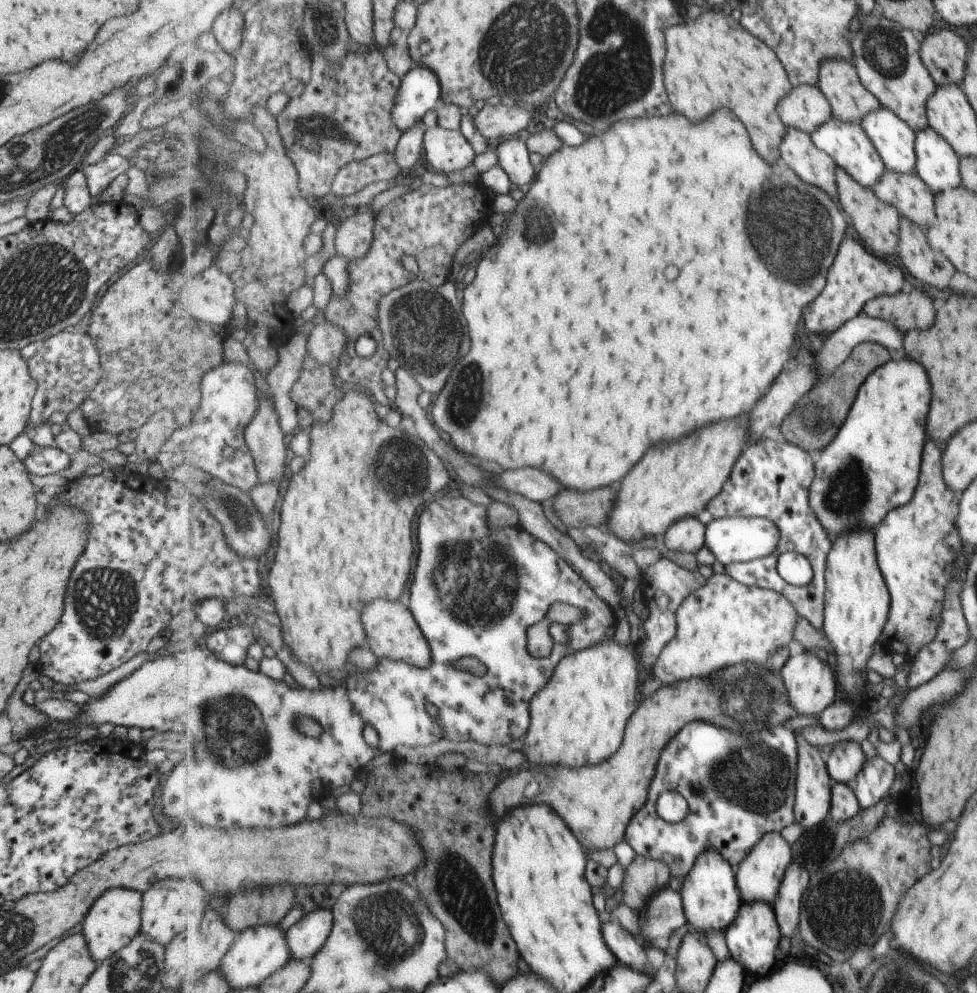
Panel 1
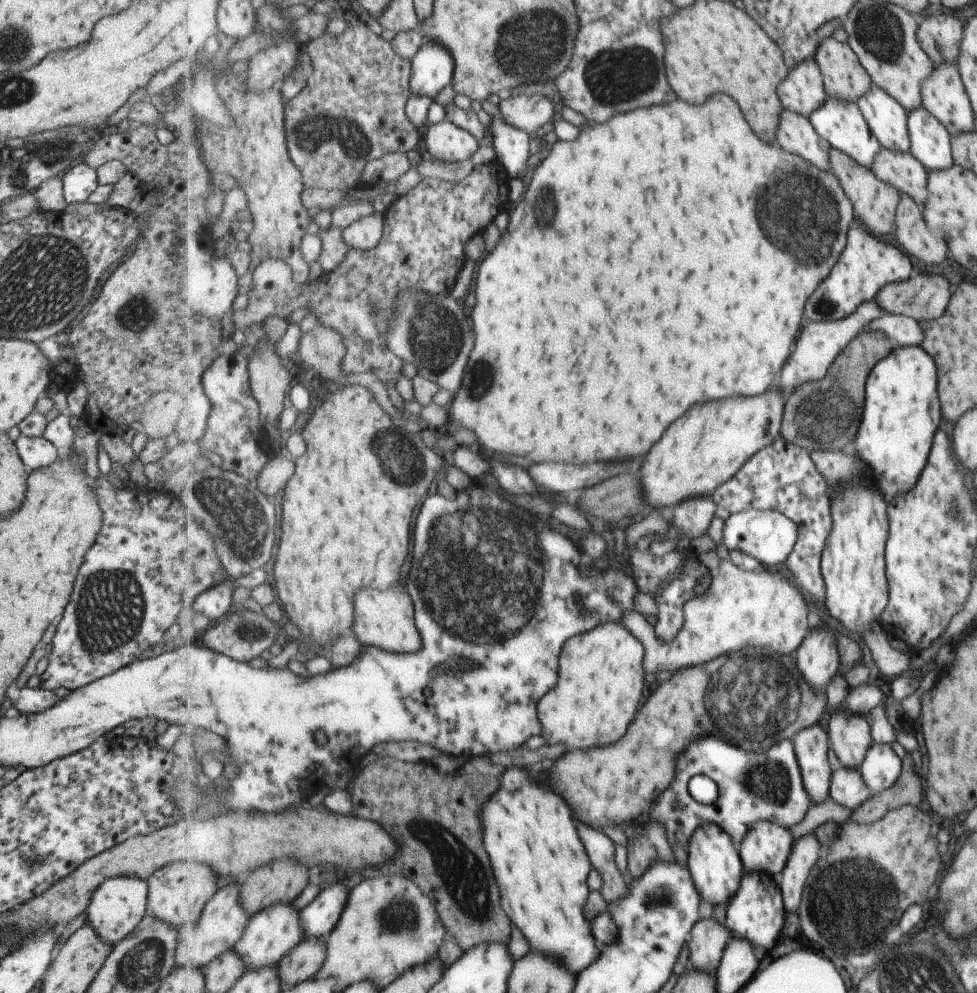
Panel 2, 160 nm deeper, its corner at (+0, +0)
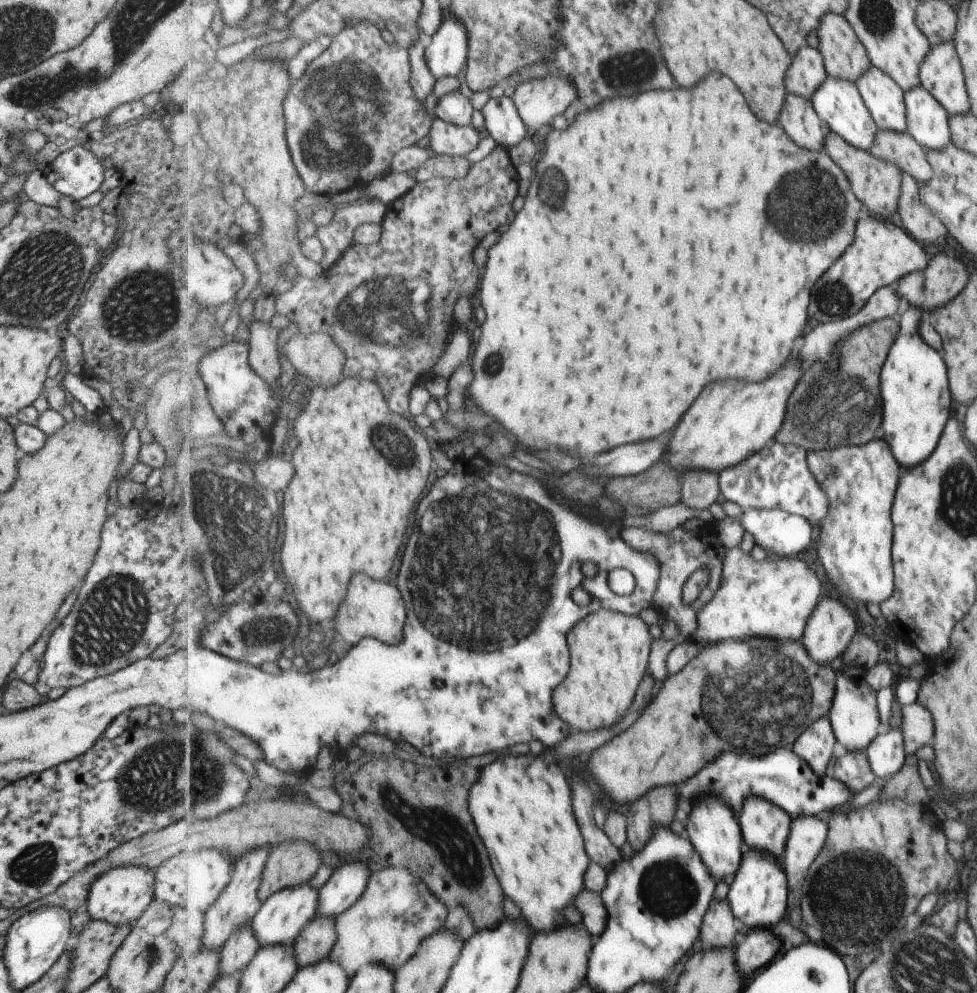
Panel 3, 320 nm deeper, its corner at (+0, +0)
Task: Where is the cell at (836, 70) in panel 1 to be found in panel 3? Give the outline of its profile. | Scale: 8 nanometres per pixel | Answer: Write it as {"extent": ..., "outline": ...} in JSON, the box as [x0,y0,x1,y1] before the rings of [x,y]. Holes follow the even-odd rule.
{"extent":[817,14,870,82],"outline":[[[827,14],[817,34],[829,75],[854,82],[870,67],[866,49],[844,14]]]}

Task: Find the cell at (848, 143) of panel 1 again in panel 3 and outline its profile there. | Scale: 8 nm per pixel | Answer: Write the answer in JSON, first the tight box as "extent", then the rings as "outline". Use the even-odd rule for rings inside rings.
{"extent":[813,75,879,150],"outline":[[[829,75],[826,82],[814,94],[813,102],[819,116],[829,124],[831,130],[845,137],[855,148],[868,150],[879,128],[869,114],[853,81]]]}

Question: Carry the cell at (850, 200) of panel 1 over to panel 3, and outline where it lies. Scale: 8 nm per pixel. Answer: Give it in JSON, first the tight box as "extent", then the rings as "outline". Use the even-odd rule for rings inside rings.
{"extent":[824,130,899,219],"outline":[[[833,130],[827,135],[824,148],[846,172],[854,195],[863,201],[866,212],[873,214],[873,217],[889,219],[897,208],[899,198],[899,167],[873,156],[868,150],[855,148],[845,137]]]}

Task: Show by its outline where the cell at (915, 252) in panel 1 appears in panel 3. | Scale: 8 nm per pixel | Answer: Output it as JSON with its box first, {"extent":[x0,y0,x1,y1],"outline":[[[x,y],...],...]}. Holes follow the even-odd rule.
{"extent":[899,172,947,244],"outline":[[[906,172],[901,174],[901,196],[899,196],[899,222],[903,230],[909,233],[916,241],[927,242],[927,244],[944,244],[947,229],[941,221],[933,216],[929,209],[921,204],[917,197],[919,184]]]}

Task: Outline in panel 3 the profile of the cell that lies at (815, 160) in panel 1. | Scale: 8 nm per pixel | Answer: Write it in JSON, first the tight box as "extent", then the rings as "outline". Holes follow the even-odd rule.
{"extent":[779,93,831,151],"outline":[[[788,93],[779,122],[795,143],[810,151],[825,150],[827,135],[831,128],[814,107],[813,100]]]}

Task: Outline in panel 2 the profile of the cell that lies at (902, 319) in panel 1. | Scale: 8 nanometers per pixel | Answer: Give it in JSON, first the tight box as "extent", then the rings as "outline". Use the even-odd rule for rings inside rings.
{"extent":[875,269,949,321],"outline":[[[933,269],[925,273],[917,271],[915,276],[911,276],[910,279],[886,284],[879,290],[875,300],[885,314],[903,315],[916,321],[933,320],[933,318],[941,316],[947,306],[947,300],[949,300],[947,286],[949,286],[947,280],[941,274],[933,272]]]}

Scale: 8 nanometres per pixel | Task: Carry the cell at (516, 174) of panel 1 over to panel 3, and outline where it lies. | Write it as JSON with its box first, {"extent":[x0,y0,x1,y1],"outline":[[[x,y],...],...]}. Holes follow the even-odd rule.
{"extent":[480,96,532,149],"outline":[[[513,96],[489,98],[480,112],[489,134],[507,149],[532,136]]]}

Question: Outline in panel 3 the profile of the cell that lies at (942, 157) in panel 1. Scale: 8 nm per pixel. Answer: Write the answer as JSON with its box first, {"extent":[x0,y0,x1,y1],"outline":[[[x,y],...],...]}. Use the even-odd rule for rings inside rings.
{"extent":[906,84,950,152],"outline":[[[920,84],[907,90],[906,131],[925,152],[940,151],[950,142],[949,116],[946,109]]]}

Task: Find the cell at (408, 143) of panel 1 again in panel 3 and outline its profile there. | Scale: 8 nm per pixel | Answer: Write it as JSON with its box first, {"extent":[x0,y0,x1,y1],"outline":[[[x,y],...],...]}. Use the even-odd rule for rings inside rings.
{"extent":[410,42,436,103],"outline":[[[421,42],[413,43],[410,46],[410,63],[412,66],[412,77],[410,83],[413,85],[416,98],[422,103],[425,98],[434,92],[436,76],[430,71],[426,59],[427,47]]]}

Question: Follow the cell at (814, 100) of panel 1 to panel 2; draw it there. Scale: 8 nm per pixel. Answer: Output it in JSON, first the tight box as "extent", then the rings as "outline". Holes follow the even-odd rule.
{"extent":[778,57,829,117],"outline":[[[816,57],[803,61],[790,69],[790,74],[778,88],[785,109],[810,117],[829,96],[822,69]]]}

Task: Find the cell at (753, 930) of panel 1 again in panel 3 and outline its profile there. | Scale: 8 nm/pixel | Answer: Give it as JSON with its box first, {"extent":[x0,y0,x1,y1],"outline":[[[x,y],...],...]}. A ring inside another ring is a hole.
{"extent":[727,849,790,929],"outline":[[[745,849],[736,874],[736,879],[730,886],[727,900],[735,916],[753,929],[768,928],[775,926],[787,912],[789,904],[789,886],[790,882],[784,866],[778,856],[772,852],[757,849]]]}

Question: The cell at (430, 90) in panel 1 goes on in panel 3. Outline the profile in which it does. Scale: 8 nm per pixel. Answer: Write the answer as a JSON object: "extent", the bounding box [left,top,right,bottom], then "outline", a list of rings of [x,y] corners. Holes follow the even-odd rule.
{"extent":[426,11,470,79],"outline":[[[451,11],[444,12],[440,29],[426,50],[430,71],[437,79],[455,77],[468,62],[470,36],[467,25]]]}

